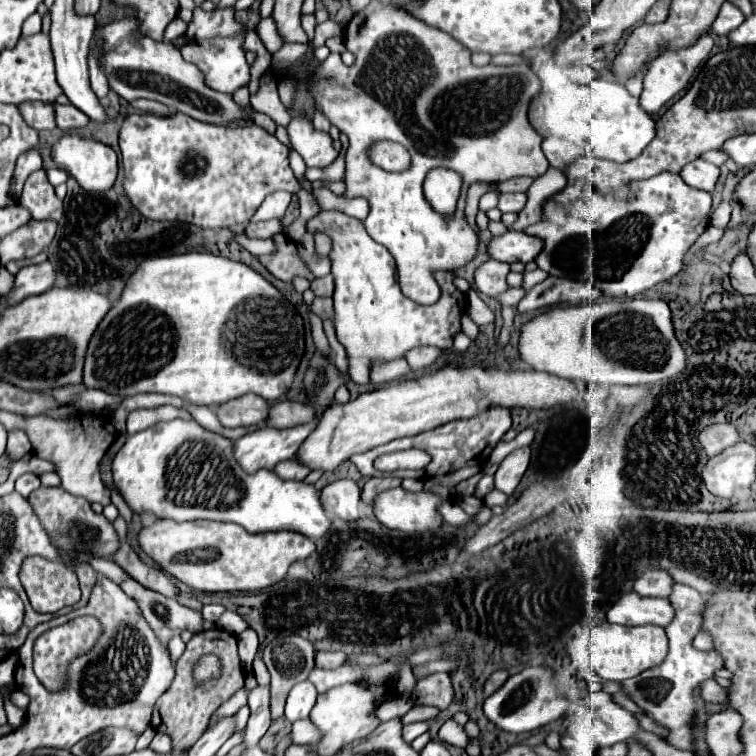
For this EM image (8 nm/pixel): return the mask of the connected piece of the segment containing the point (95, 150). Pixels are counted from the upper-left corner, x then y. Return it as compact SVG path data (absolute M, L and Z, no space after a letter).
M63 134L53 146L51 146L51 158L53 162L67 170L83 190L87 192L103 192L109 190L117 178L117 154L107 144L95 140L93 136L83 134Z

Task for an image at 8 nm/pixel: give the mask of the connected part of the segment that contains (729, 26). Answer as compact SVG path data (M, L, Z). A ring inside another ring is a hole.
M725 2L721 6L721 12L717 16L717 20L713 22L713 32L717 36L727 36L731 30L735 30L741 22L745 20L745 16L741 14L741 10L729 2Z

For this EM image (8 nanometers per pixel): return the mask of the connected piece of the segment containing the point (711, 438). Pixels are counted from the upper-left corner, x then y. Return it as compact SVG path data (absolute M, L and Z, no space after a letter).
M713 424L713 426L707 426L705 430L701 430L697 440L701 442L703 450L709 456L715 456L715 454L723 452L725 448L737 444L741 438L739 438L739 432L735 430L735 426L731 426L731 424Z

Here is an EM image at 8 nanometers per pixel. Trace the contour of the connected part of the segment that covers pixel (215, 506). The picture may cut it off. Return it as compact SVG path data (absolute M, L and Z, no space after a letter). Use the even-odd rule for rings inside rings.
M169 420L159 422L147 430L141 430L133 436L127 436L127 442L117 452L113 460L113 480L123 494L123 500L135 512L153 512L157 518L171 518L177 522L185 520L219 520L219 522L235 522L245 526L251 532L269 532L269 530L293 530L311 540L321 538L329 528L331 520L327 518L319 490L315 484L297 482L297 480L281 480L275 472L259 470L257 474L243 474L239 464L231 452L231 440L205 430L195 420ZM201 440L201 450L185 450L185 456L177 456L177 450L187 444L193 448Z

